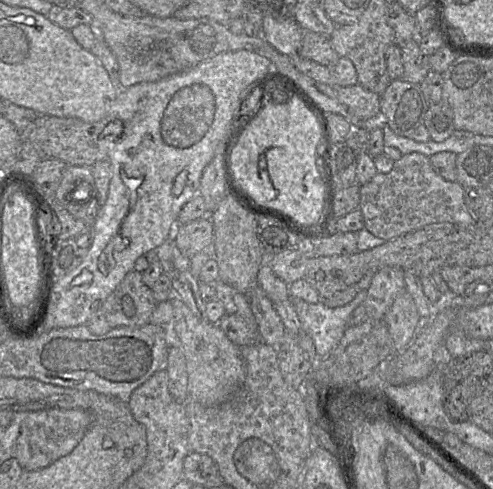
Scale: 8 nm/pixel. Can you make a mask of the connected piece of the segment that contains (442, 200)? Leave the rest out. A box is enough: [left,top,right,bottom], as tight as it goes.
[359,152,477,241]

